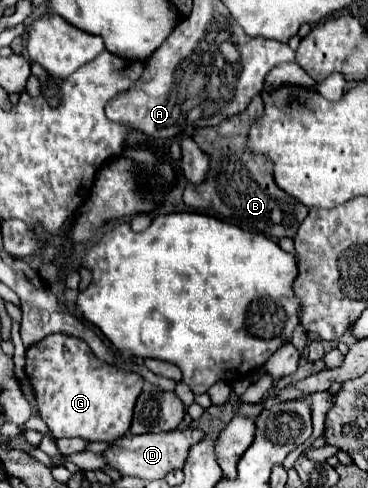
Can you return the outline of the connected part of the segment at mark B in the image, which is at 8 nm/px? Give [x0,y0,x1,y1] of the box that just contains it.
[184,96,308,238]

